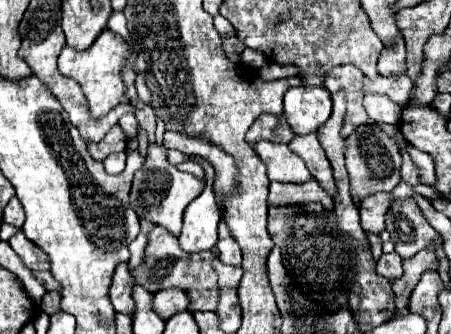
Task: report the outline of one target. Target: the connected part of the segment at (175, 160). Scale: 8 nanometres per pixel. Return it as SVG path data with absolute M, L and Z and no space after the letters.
M167 150L167 158L171 164L177 165L187 160L199 163L204 171L206 178L206 188L204 192L194 198L186 212L184 212L184 228L182 234L178 236L180 246L184 252L200 252L200 250L210 250L214 248L218 240L218 222L222 218L222 212L218 208L216 196L212 188L215 172L212 165L199 156L188 156L178 150Z

